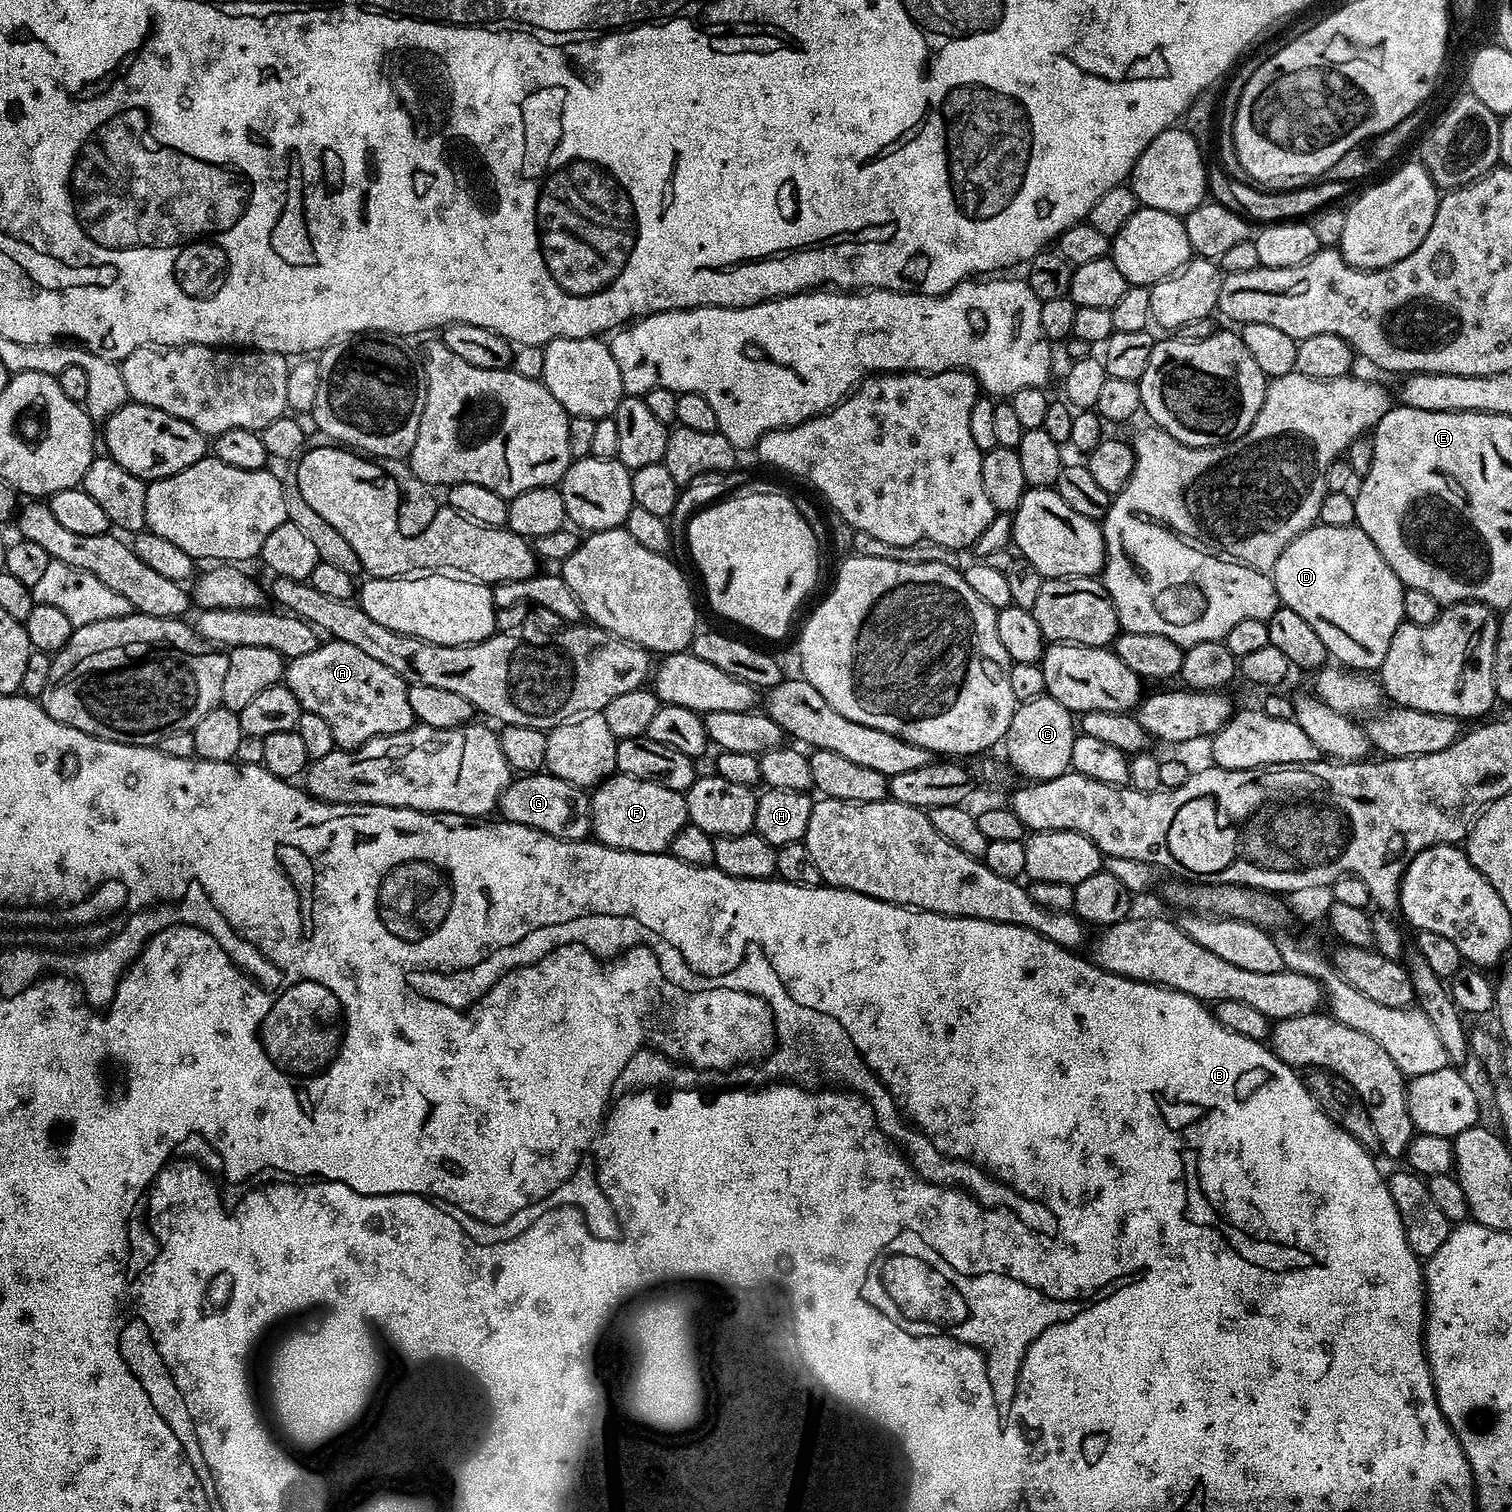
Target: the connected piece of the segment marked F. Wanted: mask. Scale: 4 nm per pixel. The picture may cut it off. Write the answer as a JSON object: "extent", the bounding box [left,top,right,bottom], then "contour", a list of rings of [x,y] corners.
{"extent":[591,774,689,854],"contour":[[[613,774],[591,789],[591,835],[608,848],[638,854],[667,853],[678,830],[689,823],[684,798],[685,793],[666,790],[666,786],[658,786],[658,782]]]}

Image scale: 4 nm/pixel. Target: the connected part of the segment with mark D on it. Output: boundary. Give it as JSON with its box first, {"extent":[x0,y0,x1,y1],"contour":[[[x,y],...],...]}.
{"extent":[1270,523,1406,674],"contour":[[[1317,523],[1286,545],[1270,571],[1281,605],[1294,610],[1294,614],[1302,614],[1302,618],[1306,618],[1306,622],[1314,626],[1314,634],[1322,638],[1329,657],[1333,661],[1336,659],[1337,665],[1348,670],[1359,670],[1364,674],[1379,670],[1386,658],[1386,650],[1390,650],[1394,634],[1405,623],[1402,602],[1406,589],[1398,574],[1390,570],[1386,558],[1382,558],[1378,546],[1370,542],[1370,538],[1359,526]]]}

